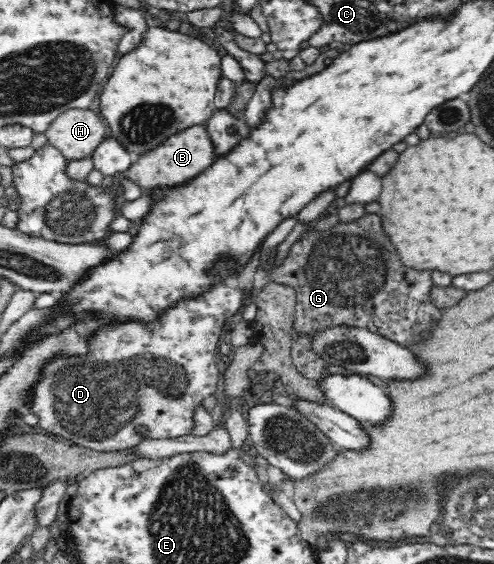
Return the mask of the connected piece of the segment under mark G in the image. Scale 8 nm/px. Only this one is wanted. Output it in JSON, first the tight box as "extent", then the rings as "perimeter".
{"extent":[271,213,441,382],"perimeter":[[[365,213],[351,222],[338,222],[325,231],[315,231],[304,235],[290,247],[288,256],[280,267],[271,271],[271,281],[291,286],[296,292],[293,339],[290,343],[292,362],[303,376],[318,382],[327,376],[327,361],[310,351],[311,339],[323,329],[334,326],[368,328],[368,330],[390,338],[403,346],[414,343],[422,333],[426,333],[432,321],[440,317],[441,311],[431,302],[430,288],[433,286],[430,270],[414,270],[404,264],[394,245],[382,229],[380,217],[374,213]]]}

